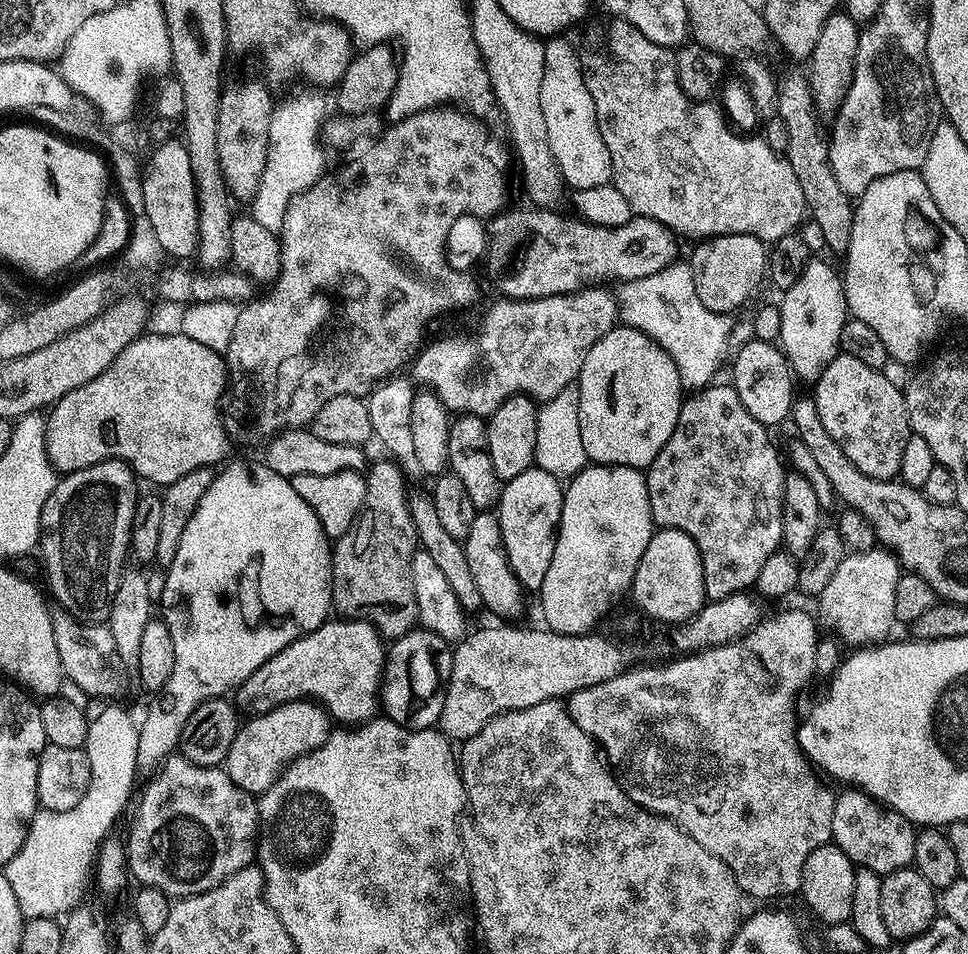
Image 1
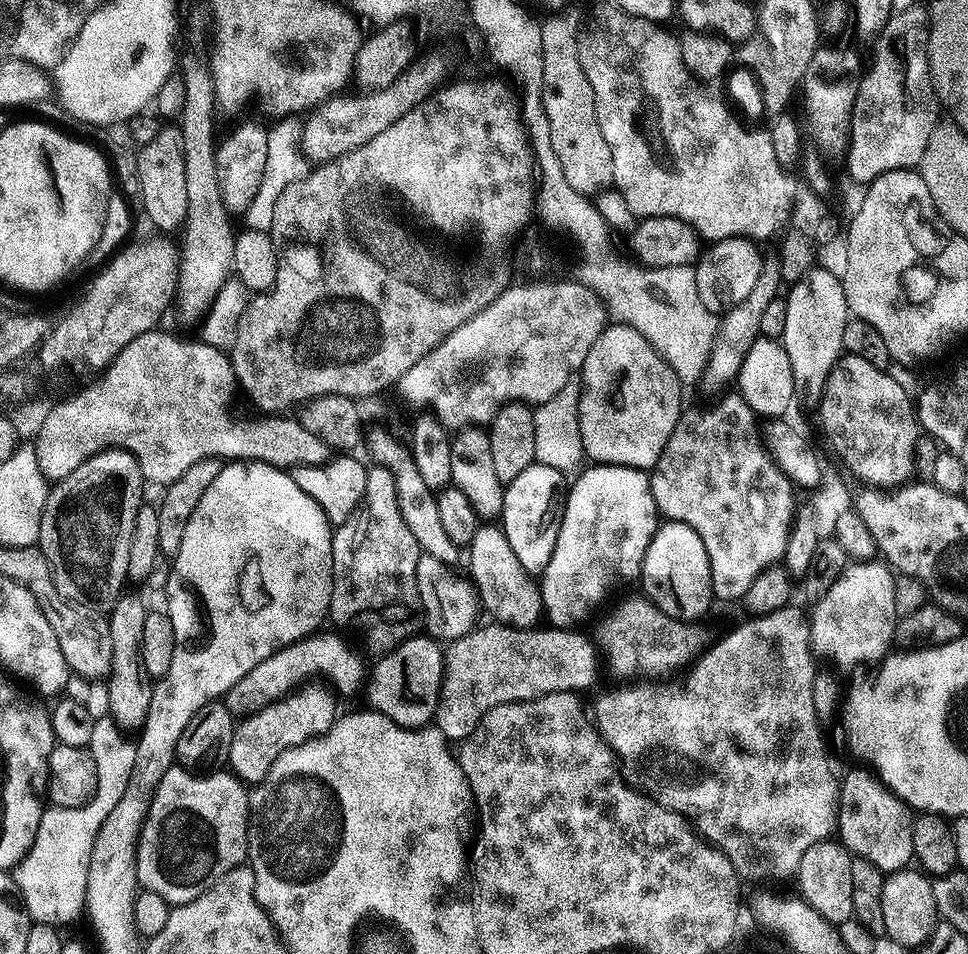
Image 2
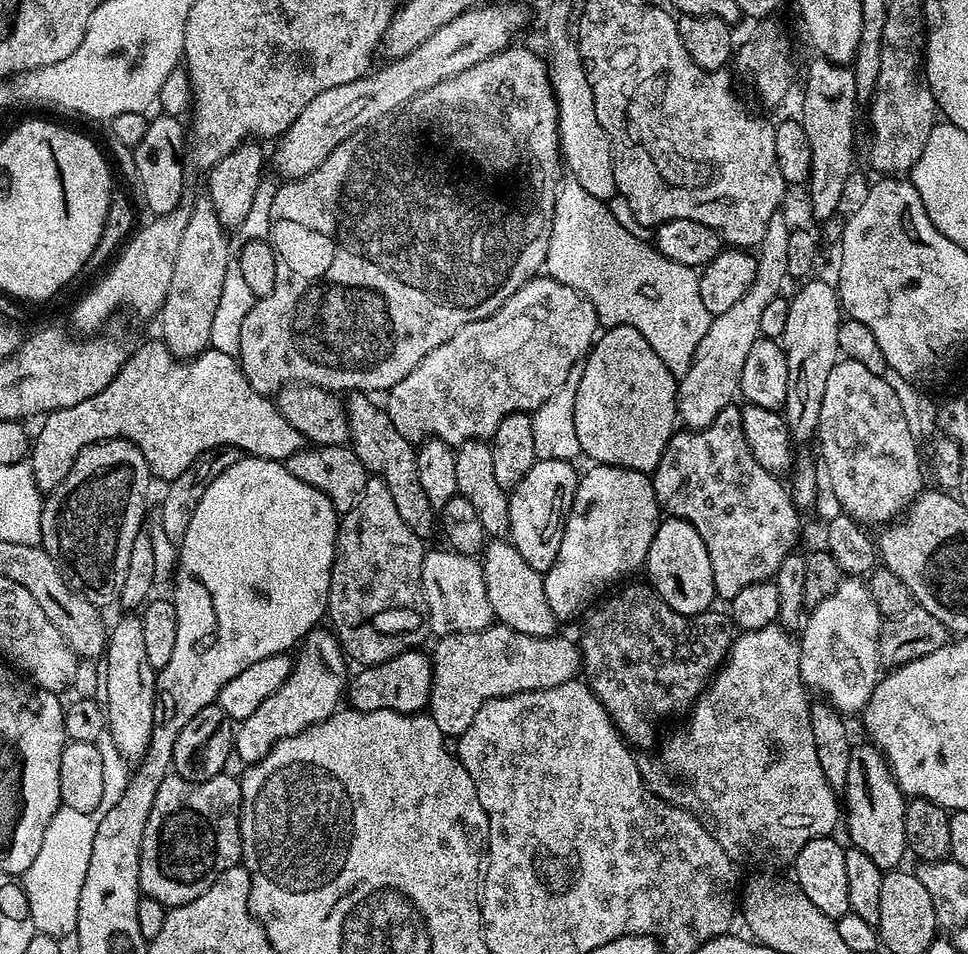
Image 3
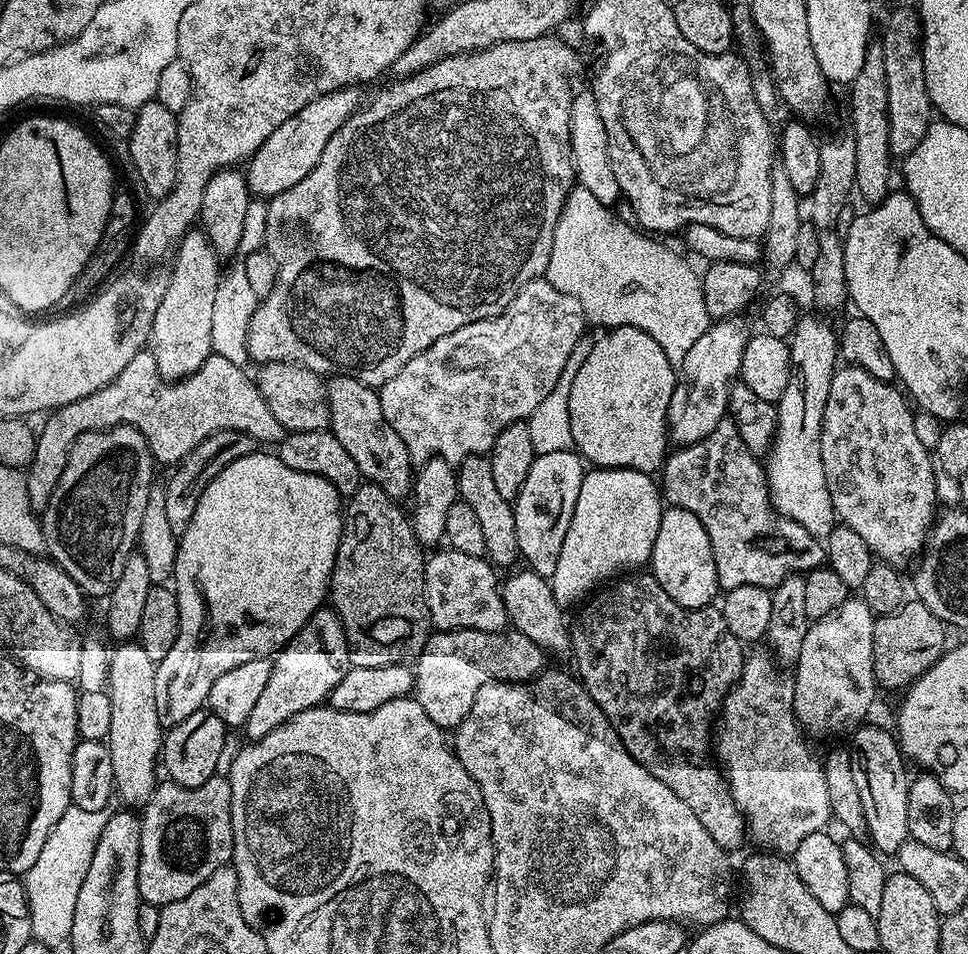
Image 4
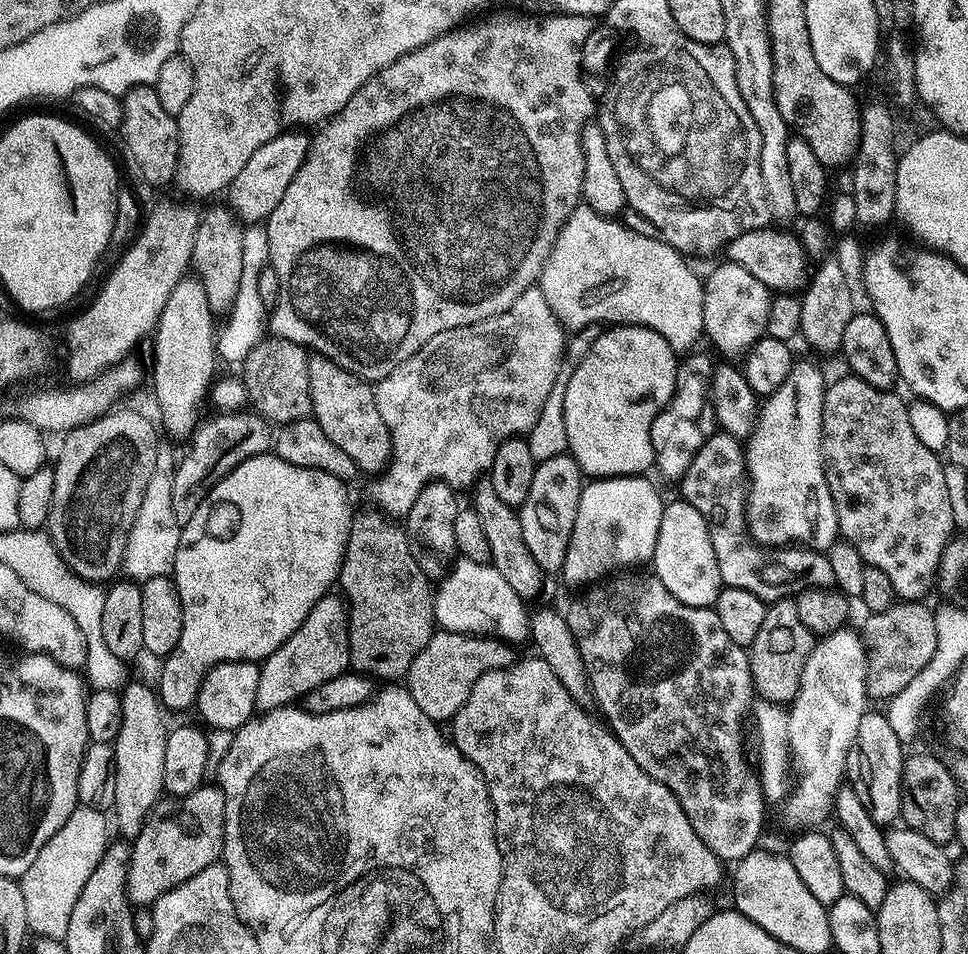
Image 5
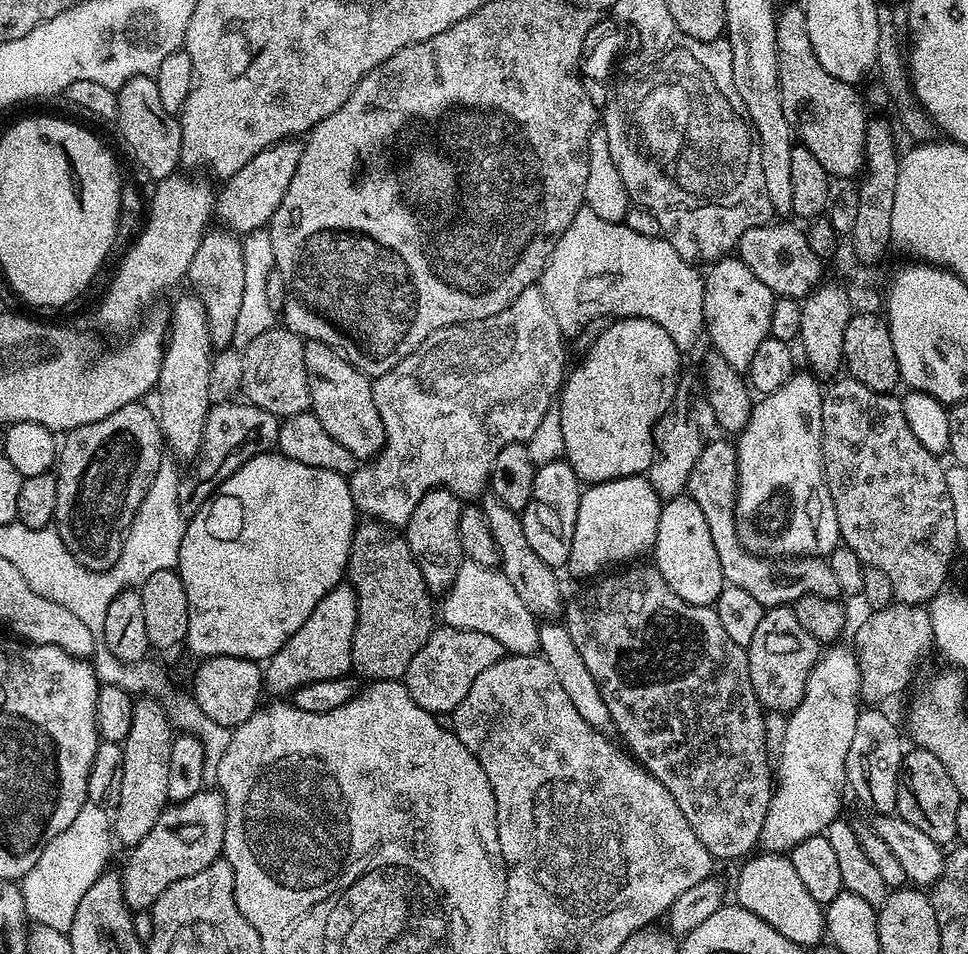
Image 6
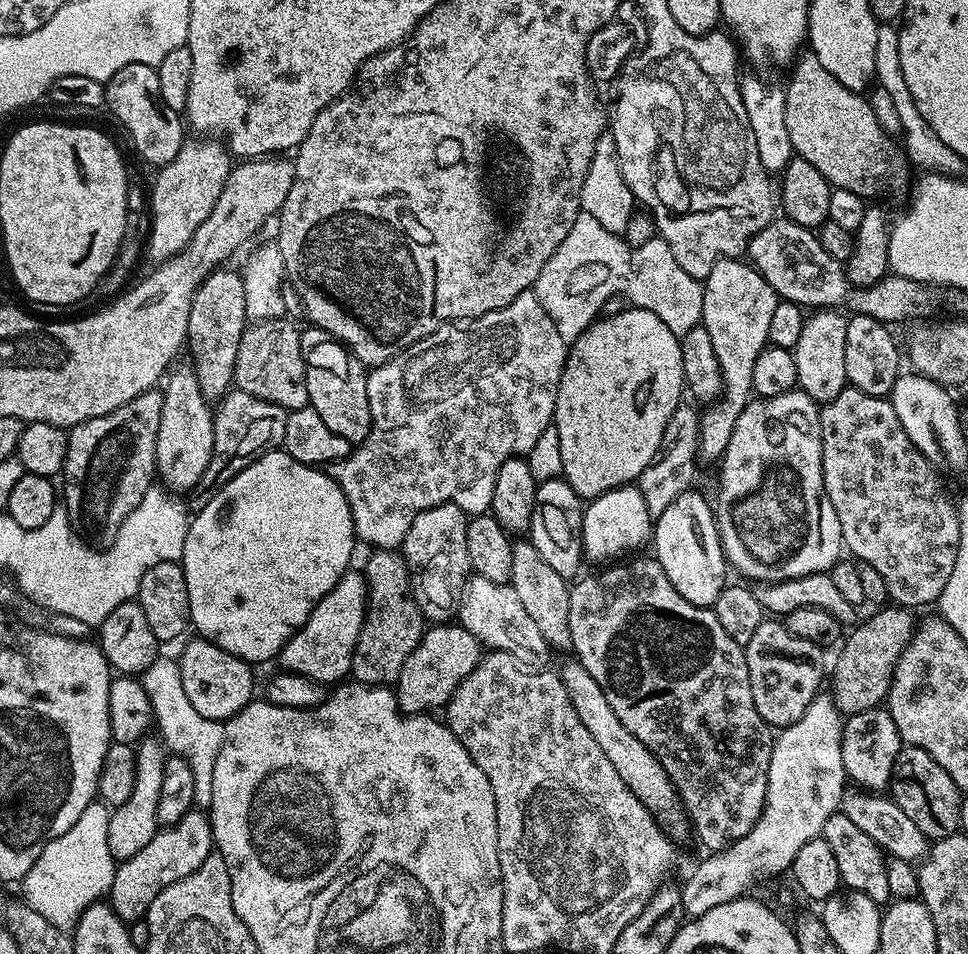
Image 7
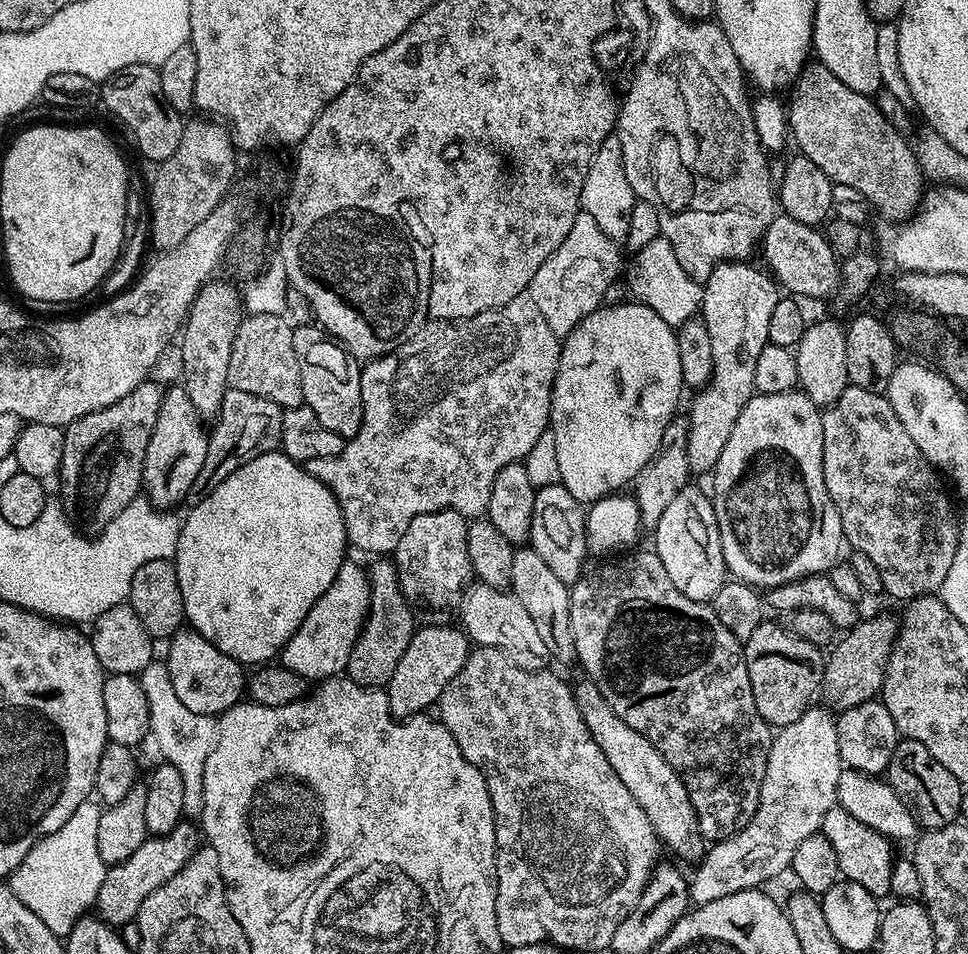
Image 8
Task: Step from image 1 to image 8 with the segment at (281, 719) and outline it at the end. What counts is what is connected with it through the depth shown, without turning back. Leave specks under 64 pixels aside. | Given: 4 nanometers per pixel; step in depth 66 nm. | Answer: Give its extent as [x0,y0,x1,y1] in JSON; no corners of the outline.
[284,562,372,682]

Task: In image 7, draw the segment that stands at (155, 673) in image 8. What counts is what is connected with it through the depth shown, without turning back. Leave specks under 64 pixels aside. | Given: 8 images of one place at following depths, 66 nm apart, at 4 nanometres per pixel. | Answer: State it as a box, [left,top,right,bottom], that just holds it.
[140,657,224,804]

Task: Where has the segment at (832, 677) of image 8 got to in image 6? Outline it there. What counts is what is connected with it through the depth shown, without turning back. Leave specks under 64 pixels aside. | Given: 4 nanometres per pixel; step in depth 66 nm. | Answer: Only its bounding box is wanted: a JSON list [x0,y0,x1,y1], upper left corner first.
[854,602,934,706]

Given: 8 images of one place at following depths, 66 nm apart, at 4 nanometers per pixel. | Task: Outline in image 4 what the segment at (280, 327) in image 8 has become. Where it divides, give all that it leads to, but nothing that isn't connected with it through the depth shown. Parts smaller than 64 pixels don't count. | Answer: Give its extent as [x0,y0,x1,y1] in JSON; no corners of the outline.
[255,360,330,433]

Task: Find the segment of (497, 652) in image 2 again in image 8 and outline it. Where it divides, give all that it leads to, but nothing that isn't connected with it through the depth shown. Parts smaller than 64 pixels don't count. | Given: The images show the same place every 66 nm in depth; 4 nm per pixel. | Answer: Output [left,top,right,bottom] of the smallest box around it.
[386,624,470,718]

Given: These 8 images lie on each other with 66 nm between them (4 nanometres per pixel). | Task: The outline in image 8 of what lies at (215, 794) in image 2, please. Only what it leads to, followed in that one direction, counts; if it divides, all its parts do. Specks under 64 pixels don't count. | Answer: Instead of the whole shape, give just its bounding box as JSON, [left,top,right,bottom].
[94,822,201,926]

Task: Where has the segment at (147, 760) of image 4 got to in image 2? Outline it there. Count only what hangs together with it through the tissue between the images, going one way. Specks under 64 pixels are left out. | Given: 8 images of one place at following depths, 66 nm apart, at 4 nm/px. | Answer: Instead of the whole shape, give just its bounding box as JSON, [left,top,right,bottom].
[106,595,154,730]

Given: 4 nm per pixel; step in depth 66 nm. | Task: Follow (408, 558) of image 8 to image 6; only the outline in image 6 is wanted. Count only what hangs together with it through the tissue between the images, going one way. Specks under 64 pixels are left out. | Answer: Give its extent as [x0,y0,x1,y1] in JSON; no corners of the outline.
[406,488,465,586]

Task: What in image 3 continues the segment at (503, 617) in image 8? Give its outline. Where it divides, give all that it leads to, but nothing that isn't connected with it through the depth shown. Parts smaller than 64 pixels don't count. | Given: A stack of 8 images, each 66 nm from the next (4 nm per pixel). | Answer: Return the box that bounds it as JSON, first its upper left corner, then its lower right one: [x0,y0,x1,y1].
[422,546,494,637]

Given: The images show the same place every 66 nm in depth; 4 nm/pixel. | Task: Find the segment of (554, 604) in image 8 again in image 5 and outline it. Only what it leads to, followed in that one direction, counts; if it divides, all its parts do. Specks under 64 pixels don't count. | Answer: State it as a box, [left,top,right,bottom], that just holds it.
[470,478,546,598]

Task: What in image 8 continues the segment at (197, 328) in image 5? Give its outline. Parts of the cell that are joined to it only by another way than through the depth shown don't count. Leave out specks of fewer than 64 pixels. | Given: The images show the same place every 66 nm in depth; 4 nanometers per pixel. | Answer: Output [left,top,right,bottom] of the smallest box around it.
[142,387,209,509]

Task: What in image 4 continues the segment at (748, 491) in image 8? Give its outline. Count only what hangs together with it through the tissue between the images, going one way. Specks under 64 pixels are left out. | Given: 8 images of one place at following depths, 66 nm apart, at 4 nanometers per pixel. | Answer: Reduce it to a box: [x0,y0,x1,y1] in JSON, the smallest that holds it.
[766,315,838,538]

